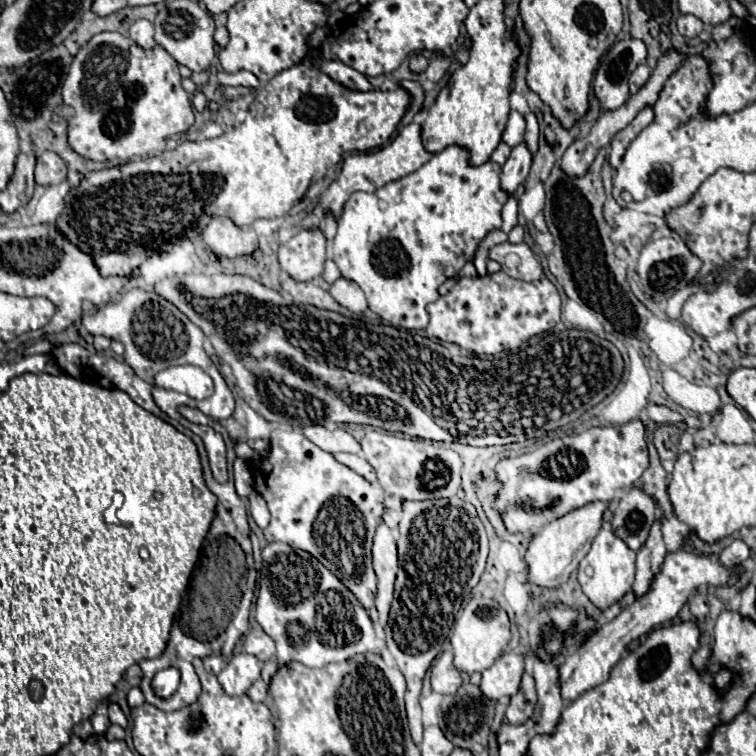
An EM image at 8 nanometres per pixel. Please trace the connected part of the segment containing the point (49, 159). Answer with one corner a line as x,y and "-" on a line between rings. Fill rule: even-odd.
42,152
36,158
36,168
34,168
36,184
48,186
48,184
60,184
66,180
66,164
62,158
54,152

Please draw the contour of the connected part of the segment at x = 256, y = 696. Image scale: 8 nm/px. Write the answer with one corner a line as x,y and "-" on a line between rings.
258,680
256,684
252,684
250,690
246,690
246,695
250,696
254,702
264,702
266,694
268,694
268,684
264,680

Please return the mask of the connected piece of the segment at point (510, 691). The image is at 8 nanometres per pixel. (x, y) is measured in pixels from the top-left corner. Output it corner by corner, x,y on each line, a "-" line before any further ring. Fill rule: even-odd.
502,654
490,668
482,672
480,688
490,700
500,700
502,696
514,696
520,690
520,680
524,674
522,654

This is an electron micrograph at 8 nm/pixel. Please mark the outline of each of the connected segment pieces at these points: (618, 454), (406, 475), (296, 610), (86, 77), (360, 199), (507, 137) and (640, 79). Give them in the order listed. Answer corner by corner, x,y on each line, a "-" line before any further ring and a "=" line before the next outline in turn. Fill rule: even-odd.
640,420
622,426
590,428
582,434
558,438
552,442
552,446
546,444
532,454
502,460
496,466
498,480
502,482
502,490
498,492
496,498
496,508
504,512
504,524
510,532
532,530
534,526
544,526
556,516
564,516
564,512
580,508
592,500
612,502
614,490
630,488
646,468
648,468
648,450
644,440
644,426
-
568,450
578,454
582,468
568,472
558,462
558,456
-
548,458
554,458
552,476
544,472
544,462
=
368,428
364,438
360,440
360,446
364,458
376,470
378,482
384,486
384,506
390,510
402,510
402,502
406,500
452,498
460,488
460,456
436,442
412,440
400,434
=
270,542
262,550
260,594
256,598
256,622
276,644
280,664
300,662
322,668
330,662
348,660
378,646
372,620
354,602
344,584
304,550
292,550
284,542
=
100,32
78,50
62,84
62,100
74,108
74,116
68,120
70,148
94,162
108,162
114,158
130,160
134,156
160,156
162,140
184,134
194,124
192,102
182,88
176,60
172,60
172,56
168,56
168,52
164,52
160,46
142,50
134,40
122,36
120,32
=
448,146
444,148
442,152
434,154
422,168
418,168
416,172
400,178
400,180
394,180
394,182
388,182
386,186
378,188
376,192
354,192
348,202
344,204
344,210
338,218
338,232
332,240
332,260
336,262
336,266
340,268
342,276
356,282
364,294
366,294
366,300
368,300
368,308
374,310
374,314
378,314
382,320
386,320
390,326
394,328
400,328
400,330
408,330
408,332
414,332
414,330
424,330
426,324
428,324
428,312
426,312
426,304
430,302
436,302
440,298
438,294
438,288
440,284
446,280
446,278
454,278
458,276
458,272
462,270
462,266
466,262
472,260
474,252
476,252
476,244
480,244
480,240
490,232
490,230
496,230
502,226
502,218
500,218
500,210
504,206
504,202
508,200
508,194
506,192
500,192
500,166
496,162
484,162
482,166
472,166
470,164
470,154
466,148
462,146
=
512,110
512,112
510,112
510,118
508,118
508,124
506,124
506,130
504,130
504,134
502,134
502,140
504,140
510,148
522,144
522,142
524,142
524,126
526,126
524,116
522,116
520,112
=
640,64
640,66
632,72
632,76
630,76
630,94
636,94
636,92
646,84
648,76
650,76
648,66
646,66
646,64

